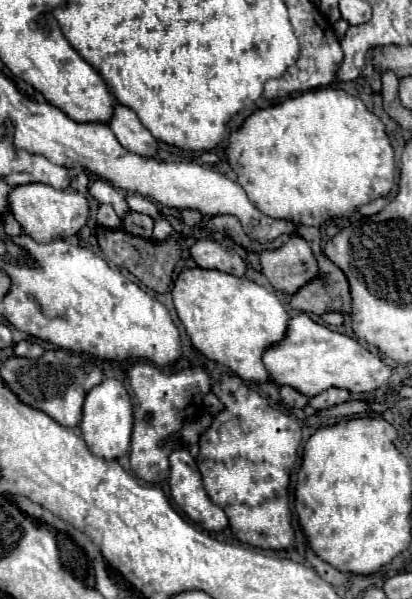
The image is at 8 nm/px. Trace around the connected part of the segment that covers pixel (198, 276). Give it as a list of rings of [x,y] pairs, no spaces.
[[[192,268],[192,270],[184,270],[178,276],[178,280],[174,282],[174,288],[172,288],[172,298],[174,298],[178,318],[184,324],[194,348],[200,354],[204,354],[208,360],[228,366],[244,382],[254,382],[254,384],[272,382],[272,378],[262,362],[262,356],[264,356],[266,348],[282,342],[282,336],[286,336],[286,324],[290,322],[288,312],[284,310],[282,302],[272,292],[254,284],[248,278],[236,278],[232,274],[224,274],[218,270]]]

